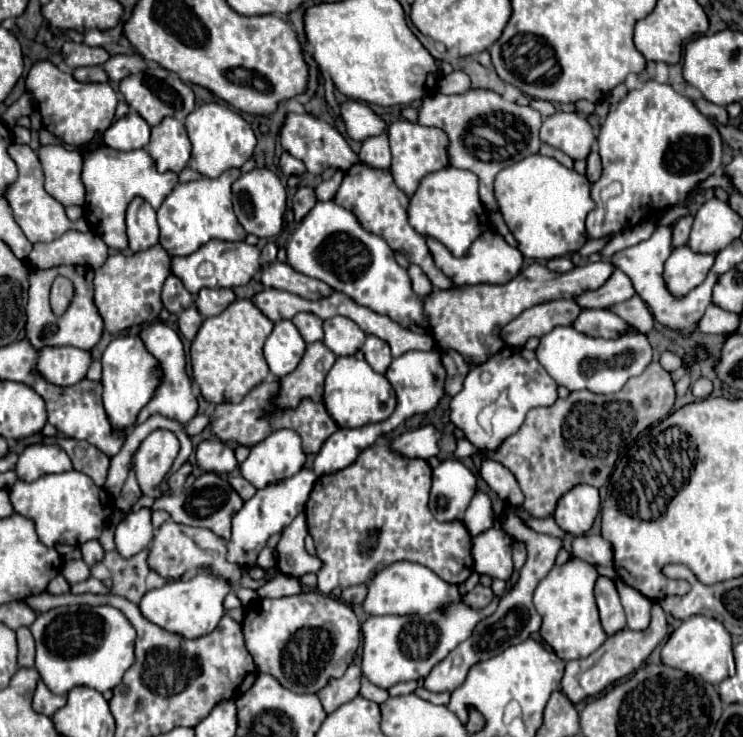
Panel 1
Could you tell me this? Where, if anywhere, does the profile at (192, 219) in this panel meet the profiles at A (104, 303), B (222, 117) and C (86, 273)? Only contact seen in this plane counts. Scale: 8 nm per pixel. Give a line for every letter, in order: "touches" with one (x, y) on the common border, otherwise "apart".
A: touches (165, 249)
B: touches (221, 173)
C: apart

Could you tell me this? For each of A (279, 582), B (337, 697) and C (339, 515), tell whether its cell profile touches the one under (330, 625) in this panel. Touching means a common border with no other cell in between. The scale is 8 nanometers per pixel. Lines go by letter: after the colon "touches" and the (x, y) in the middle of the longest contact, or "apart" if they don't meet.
A: touches (280, 597)
B: touches (335, 678)
C: touches (323, 593)

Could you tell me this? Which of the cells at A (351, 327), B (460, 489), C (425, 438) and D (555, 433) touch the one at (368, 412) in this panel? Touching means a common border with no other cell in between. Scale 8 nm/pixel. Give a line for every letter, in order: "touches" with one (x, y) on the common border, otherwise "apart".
A: touches (345, 355)
B: apart
C: apart
D: apart

